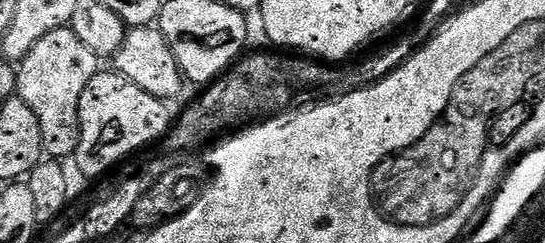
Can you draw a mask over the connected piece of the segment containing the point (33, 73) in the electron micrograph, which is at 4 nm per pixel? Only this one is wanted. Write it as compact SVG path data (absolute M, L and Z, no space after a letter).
M70 28L55 30L34 48L16 66L16 94L26 100L26 104L38 116L38 128L42 128L42 148L52 160L71 159L78 148L80 125L78 124L78 104L86 84L98 72L98 59Z

